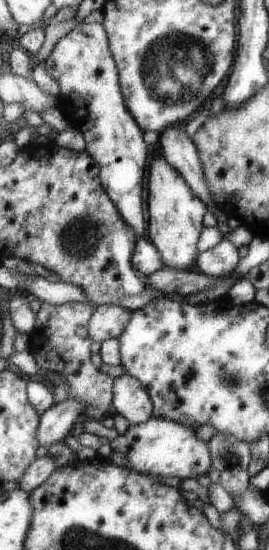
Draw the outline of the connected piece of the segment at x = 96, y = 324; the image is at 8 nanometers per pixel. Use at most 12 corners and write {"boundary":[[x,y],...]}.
{"boundary":[[97,306],[90,323],[96,342],[120,338],[133,311]]}

